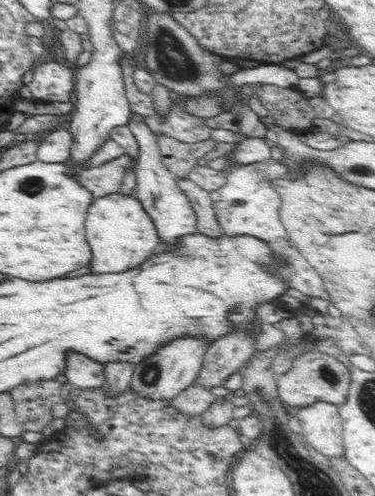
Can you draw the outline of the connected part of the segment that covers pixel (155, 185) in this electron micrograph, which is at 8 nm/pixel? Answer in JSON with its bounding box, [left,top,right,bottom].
[127,113,197,248]

